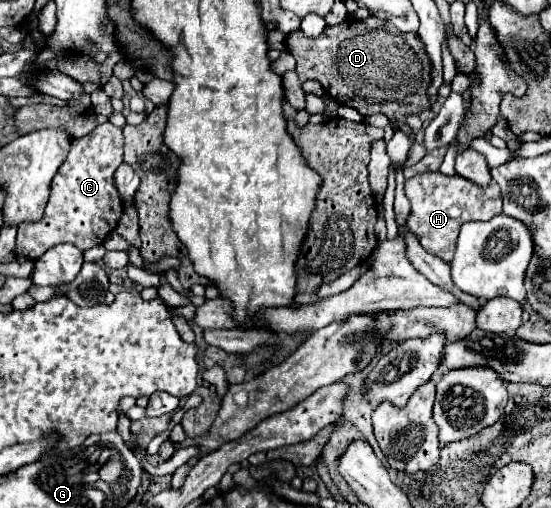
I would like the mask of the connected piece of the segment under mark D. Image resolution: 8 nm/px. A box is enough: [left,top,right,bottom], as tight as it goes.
[286,17,430,125]

